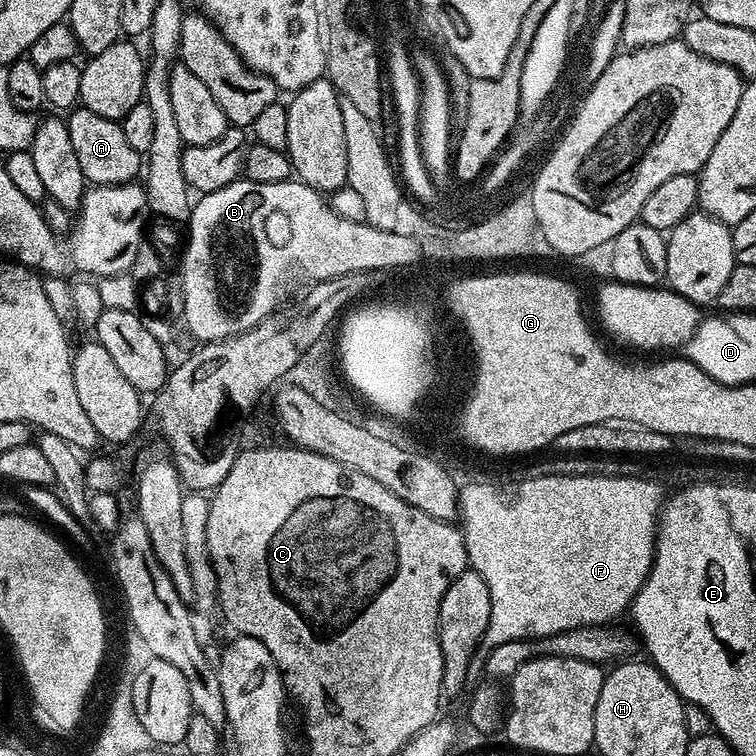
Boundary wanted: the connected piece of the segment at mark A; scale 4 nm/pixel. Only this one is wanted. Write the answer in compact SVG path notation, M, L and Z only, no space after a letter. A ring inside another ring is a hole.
M83 106L69 111L66 119L74 155L77 156L78 166L82 166L82 174L89 185L131 184L137 179L136 175L141 175L142 153L134 150L130 142L126 142L126 134L122 134L119 120L102 118L102 114L94 114L94 110Z

